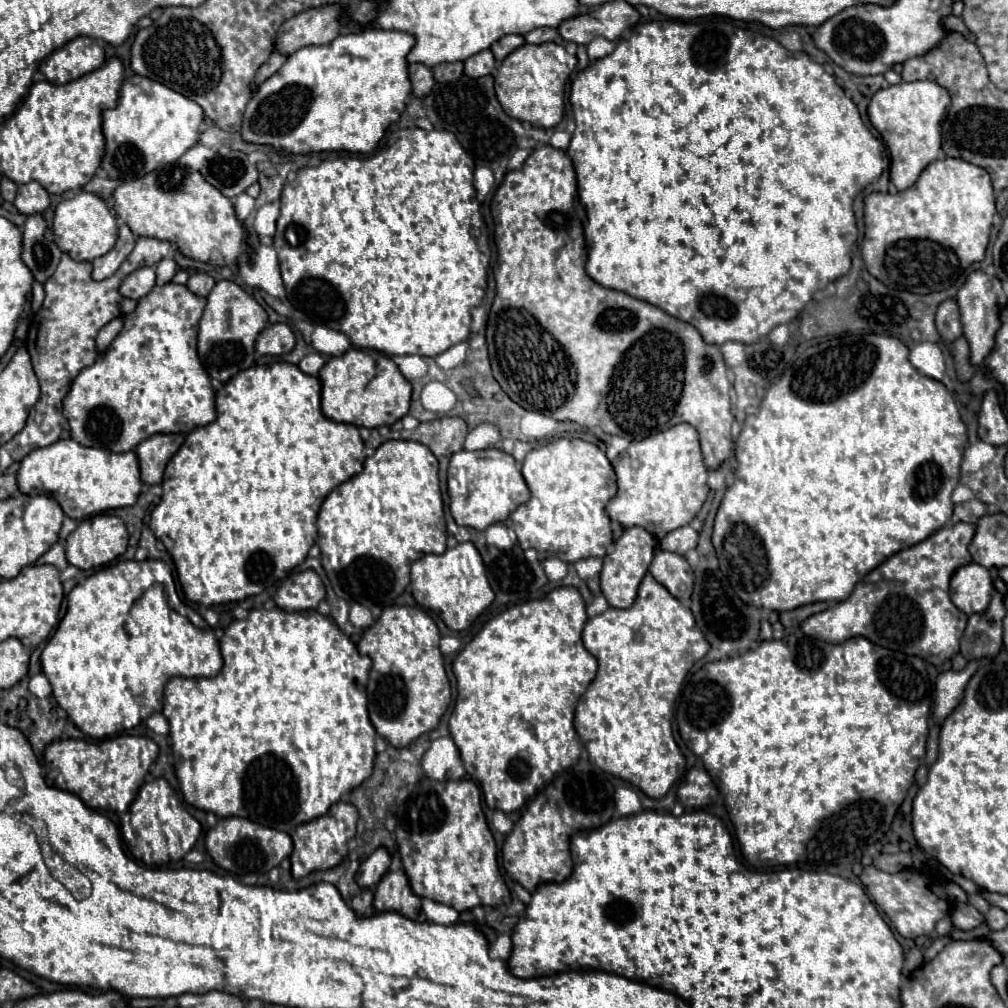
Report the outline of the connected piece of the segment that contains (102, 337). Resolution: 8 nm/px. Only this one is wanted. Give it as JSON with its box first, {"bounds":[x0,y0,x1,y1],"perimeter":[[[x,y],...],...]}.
{"bounds":[97,317,123,351],"perimeter":[[[117,317],[113,321],[109,321],[97,335],[97,351],[105,351],[107,345],[115,339],[115,335],[123,329],[123,317]]]}

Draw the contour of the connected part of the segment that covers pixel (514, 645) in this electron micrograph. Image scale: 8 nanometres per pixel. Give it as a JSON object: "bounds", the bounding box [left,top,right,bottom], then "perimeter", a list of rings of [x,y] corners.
{"bounds":[449,587,597,813],"perimeter":[[[559,587],[555,591],[551,591],[547,595],[547,599],[543,601],[527,601],[523,605],[515,605],[509,607],[507,611],[499,613],[497,617],[493,617],[481,631],[477,637],[471,639],[471,643],[467,643],[463,647],[463,651],[455,657],[453,661],[453,675],[457,677],[457,701],[455,701],[455,709],[451,713],[449,719],[449,731],[451,731],[451,739],[455,741],[459,753],[461,753],[461,761],[465,771],[469,773],[469,777],[481,785],[483,795],[485,795],[485,803],[491,809],[499,809],[503,813],[511,813],[517,811],[519,807],[523,807],[523,803],[527,799],[531,799],[542,787],[549,781],[553,780],[561,769],[571,767],[581,753],[581,739],[573,727],[573,713],[575,713],[575,705],[579,701],[579,697],[587,691],[589,683],[595,679],[597,673],[597,661],[595,657],[585,649],[583,641],[581,641],[581,631],[587,623],[587,613],[585,613],[585,601],[579,595],[579,591],[575,587]]]}

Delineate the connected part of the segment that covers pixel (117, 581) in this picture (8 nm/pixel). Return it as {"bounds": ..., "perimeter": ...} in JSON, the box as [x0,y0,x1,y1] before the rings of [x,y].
{"bounds":[41,559,223,739],"perimeter":[[[145,559],[145,561],[117,561],[97,573],[93,573],[91,577],[87,577],[85,583],[77,585],[69,595],[67,595],[67,613],[61,619],[55,635],[49,639],[47,647],[41,653],[41,667],[43,673],[47,675],[47,679],[51,681],[53,687],[53,697],[57,699],[59,707],[67,711],[69,719],[89,737],[93,739],[103,739],[109,735],[115,735],[117,731],[125,731],[135,727],[139,721],[147,719],[153,713],[159,713],[163,709],[163,687],[173,675],[175,677],[215,677],[221,667],[223,667],[223,659],[221,659],[221,651],[219,651],[219,643],[213,635],[213,629],[205,623],[205,619],[195,613],[190,606],[183,603],[180,599],[172,570],[167,565],[163,565],[163,561],[155,561],[155,559]]]}

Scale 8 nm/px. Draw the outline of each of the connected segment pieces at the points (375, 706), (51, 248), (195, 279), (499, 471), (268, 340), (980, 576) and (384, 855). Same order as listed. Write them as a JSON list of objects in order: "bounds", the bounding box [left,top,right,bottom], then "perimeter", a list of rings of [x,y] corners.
[{"bounds":[357,605,451,747],"perimeter":[[[391,605],[383,609],[375,625],[365,629],[361,641],[357,643],[359,653],[371,657],[373,661],[369,683],[367,683],[371,723],[375,731],[383,739],[387,739],[393,747],[407,747],[419,735],[433,731],[439,725],[439,719],[443,717],[443,713],[447,711],[447,705],[451,701],[451,685],[443,667],[439,639],[441,635],[435,621],[423,609],[407,607],[407,605]]]},{"bounds":[23,213,63,283],"perimeter":[[[33,213],[27,217],[23,231],[23,261],[39,283],[45,283],[55,273],[63,255],[63,251],[53,241],[45,239],[45,227],[47,223],[43,213]]]},{"bounds":[187,273,215,297],"perimeter":[[[193,273],[189,277],[189,281],[187,281],[187,287],[195,295],[201,295],[201,297],[205,297],[213,289],[213,285],[215,285],[215,279],[211,275],[207,275],[207,273]]]},{"bounds":[449,449,531,529],"perimeter":[[[483,449],[483,451],[459,451],[451,457],[449,463],[449,509],[457,525],[487,529],[493,523],[505,521],[519,505],[527,503],[531,493],[527,483],[515,467],[515,459],[499,449]]]},{"bounds":[255,323,295,355],"perimeter":[[[275,323],[263,329],[263,333],[259,333],[255,349],[261,355],[285,355],[295,347],[295,335],[293,331],[283,325],[283,323]]]},{"bounds":[951,563,991,615],"perimeter":[[[977,563],[959,567],[951,577],[951,601],[967,615],[983,613],[989,605],[991,591],[991,575]]]},{"bounds":[357,847,391,887],"perimeter":[[[379,847],[373,855],[369,855],[363,863],[361,869],[357,873],[357,883],[361,887],[373,887],[379,883],[379,879],[389,871],[389,863],[391,863],[391,855],[385,847]]]}]

